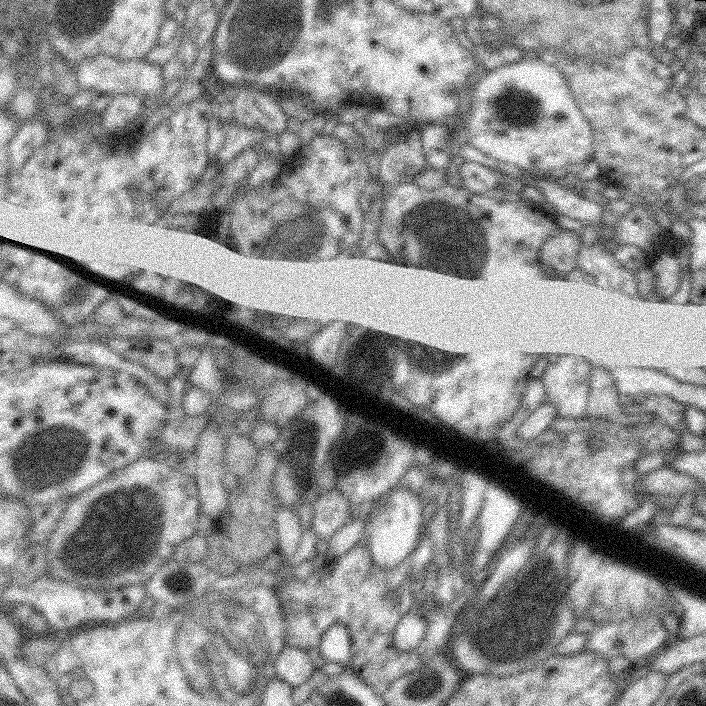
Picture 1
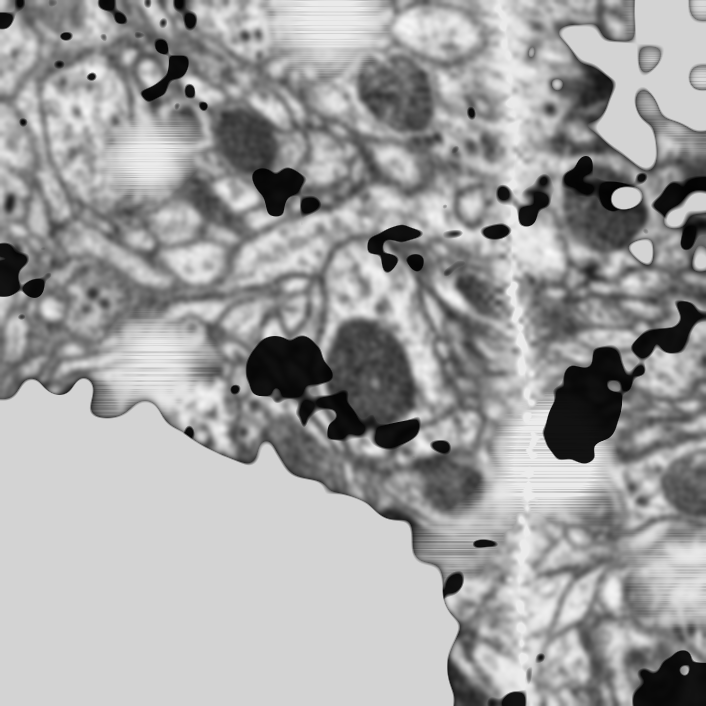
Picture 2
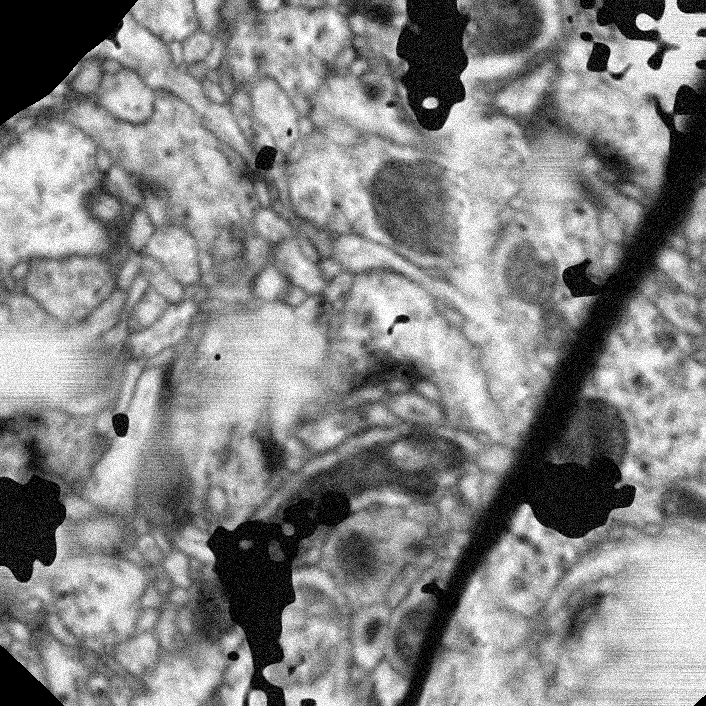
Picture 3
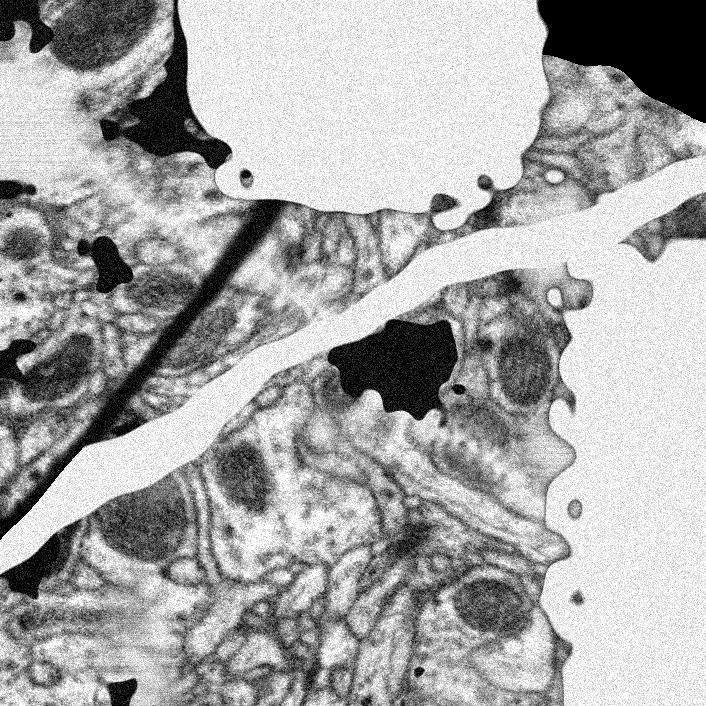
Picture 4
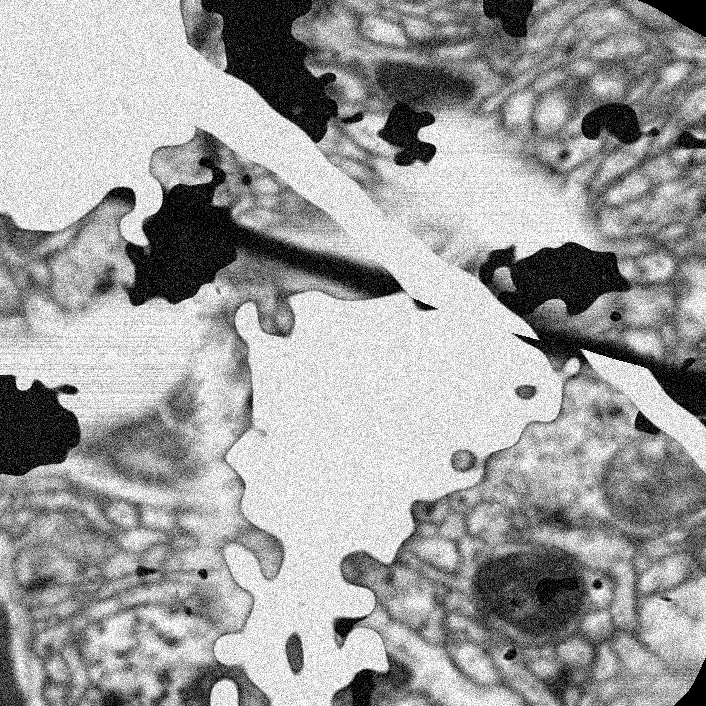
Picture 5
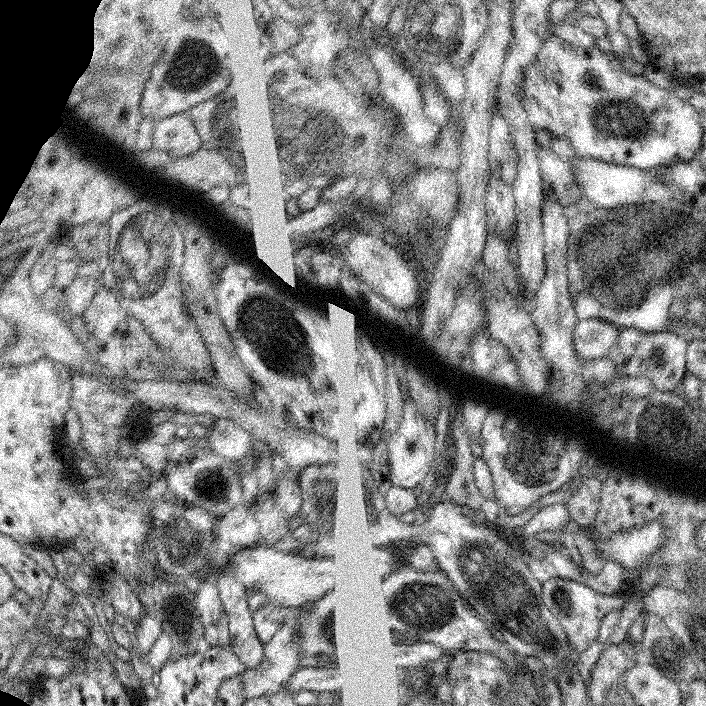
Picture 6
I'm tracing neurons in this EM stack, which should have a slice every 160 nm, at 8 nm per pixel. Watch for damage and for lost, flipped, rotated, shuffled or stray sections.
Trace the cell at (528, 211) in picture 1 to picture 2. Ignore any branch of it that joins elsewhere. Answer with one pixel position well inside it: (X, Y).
(471, 483)

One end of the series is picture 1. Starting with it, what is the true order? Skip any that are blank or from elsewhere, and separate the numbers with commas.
1, 3, 4, 2, 6, 5

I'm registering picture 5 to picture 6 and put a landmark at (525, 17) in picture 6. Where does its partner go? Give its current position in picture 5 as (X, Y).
(60, 639)

